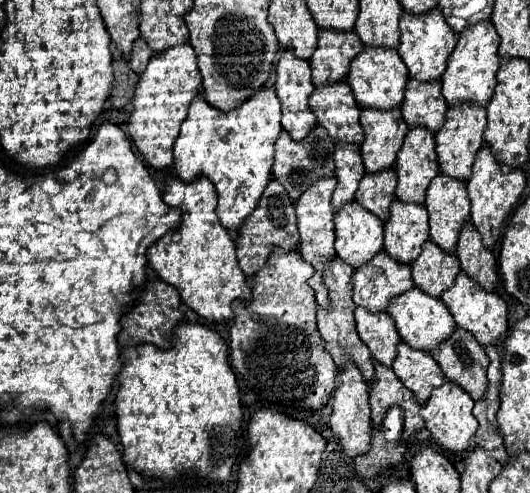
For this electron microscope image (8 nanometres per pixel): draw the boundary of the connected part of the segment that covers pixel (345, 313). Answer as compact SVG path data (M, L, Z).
M334 257L332 263L328 263L326 273L324 273L324 283L330 291L330 309L318 307L318 331L324 341L326 351L332 355L336 367L342 371L348 359L354 361L358 365L358 369L362 371L364 381L370 385L374 379L374 365L372 365L372 357L370 357L368 347L364 347L364 343L360 341L360 337L356 333L356 323L354 323L356 303L352 301L352 283L350 283L352 273L354 273L354 269L348 263L340 261L338 257Z

